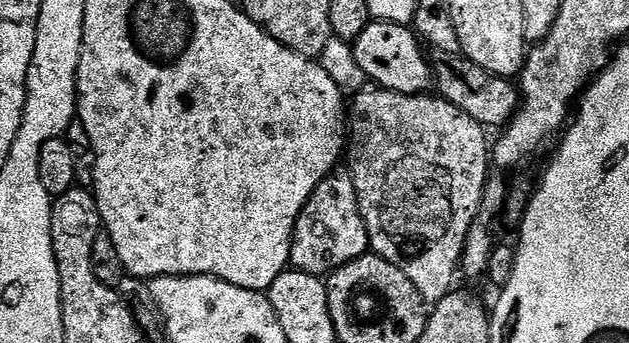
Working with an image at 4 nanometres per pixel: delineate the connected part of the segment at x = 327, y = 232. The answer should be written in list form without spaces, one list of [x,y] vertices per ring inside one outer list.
[[[349,172],[329,173],[318,184],[313,195],[306,200],[306,206],[296,219],[294,237],[290,241],[290,265],[295,270],[322,279],[344,263],[363,257],[369,249],[370,236],[358,206],[356,187]]]

